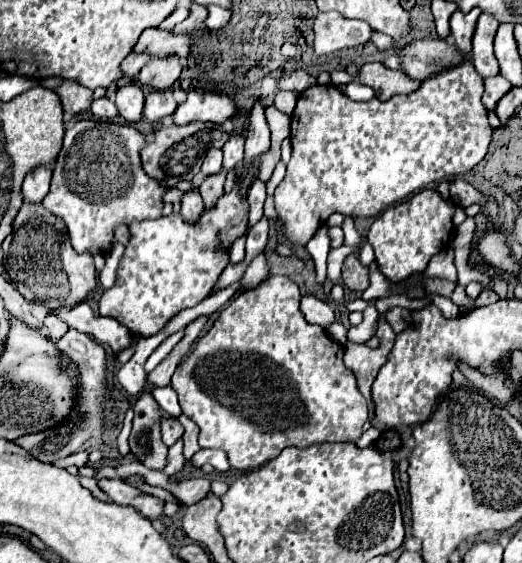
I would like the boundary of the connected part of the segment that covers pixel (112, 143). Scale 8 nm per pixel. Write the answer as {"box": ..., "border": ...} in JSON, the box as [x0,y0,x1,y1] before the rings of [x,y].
{"box":[43,121,167,255],"border":[[[77,121],[65,131],[63,149],[53,167],[51,191],[43,199],[43,207],[65,221],[75,251],[107,255],[115,245],[113,229],[119,223],[161,217],[161,197],[167,189],[145,175],[139,159],[143,143],[147,141],[135,127],[119,123]]]}

